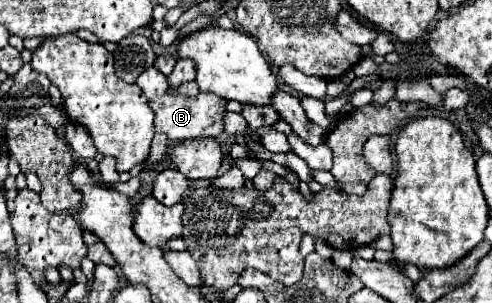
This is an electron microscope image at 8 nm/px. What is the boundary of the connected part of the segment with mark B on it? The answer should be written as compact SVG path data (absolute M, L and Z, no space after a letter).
M199 93L195 97L189 95L163 95L149 103L155 111L155 133L165 133L171 143L179 143L185 139L199 139L199 137L217 137L223 131L223 113L225 113L225 99L213 93Z

